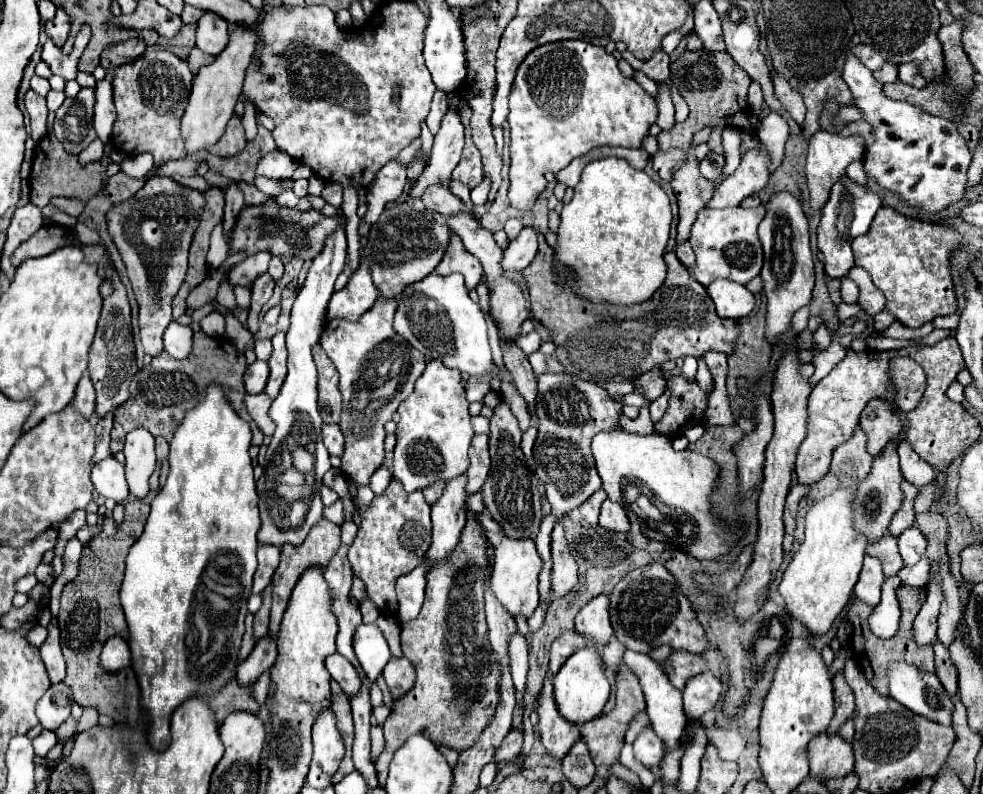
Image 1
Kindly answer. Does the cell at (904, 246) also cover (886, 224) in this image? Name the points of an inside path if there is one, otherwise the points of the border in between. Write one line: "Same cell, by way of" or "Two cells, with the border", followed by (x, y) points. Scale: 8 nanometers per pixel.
Same cell, by way of (894, 235)

